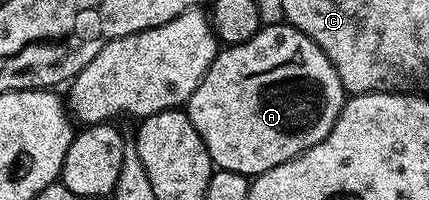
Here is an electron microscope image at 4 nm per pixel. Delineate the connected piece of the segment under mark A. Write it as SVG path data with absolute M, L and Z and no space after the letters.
M282 22L260 27L253 38L240 44L224 47L216 52L215 61L211 63L209 70L201 78L197 90L193 90L193 94L187 100L185 111L189 122L193 122L193 130L197 130L197 134L201 134L201 142L205 142L205 150L216 169L224 168L230 172L254 178L261 175L265 170L273 170L273 166L281 166L281 162L289 162L293 158L297 158L302 152L317 146L317 142L324 140L329 134L329 130L333 130L333 122L337 122L337 118L341 114L344 99L345 89L341 78L337 74L333 62L329 62L329 58L321 50L321 46L317 46L317 42L310 40L305 33L297 30L293 25Z

